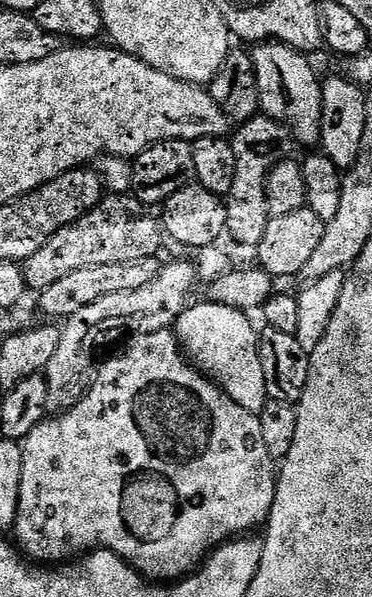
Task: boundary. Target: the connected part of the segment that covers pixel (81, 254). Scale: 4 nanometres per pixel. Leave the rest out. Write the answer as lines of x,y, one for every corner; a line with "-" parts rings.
130,193
111,194
81,220
61,228
56,236
22,265
23,279
28,291
40,294
71,272
109,264
131,264
145,257
156,257
159,245
165,242
160,223
147,215
148,207

